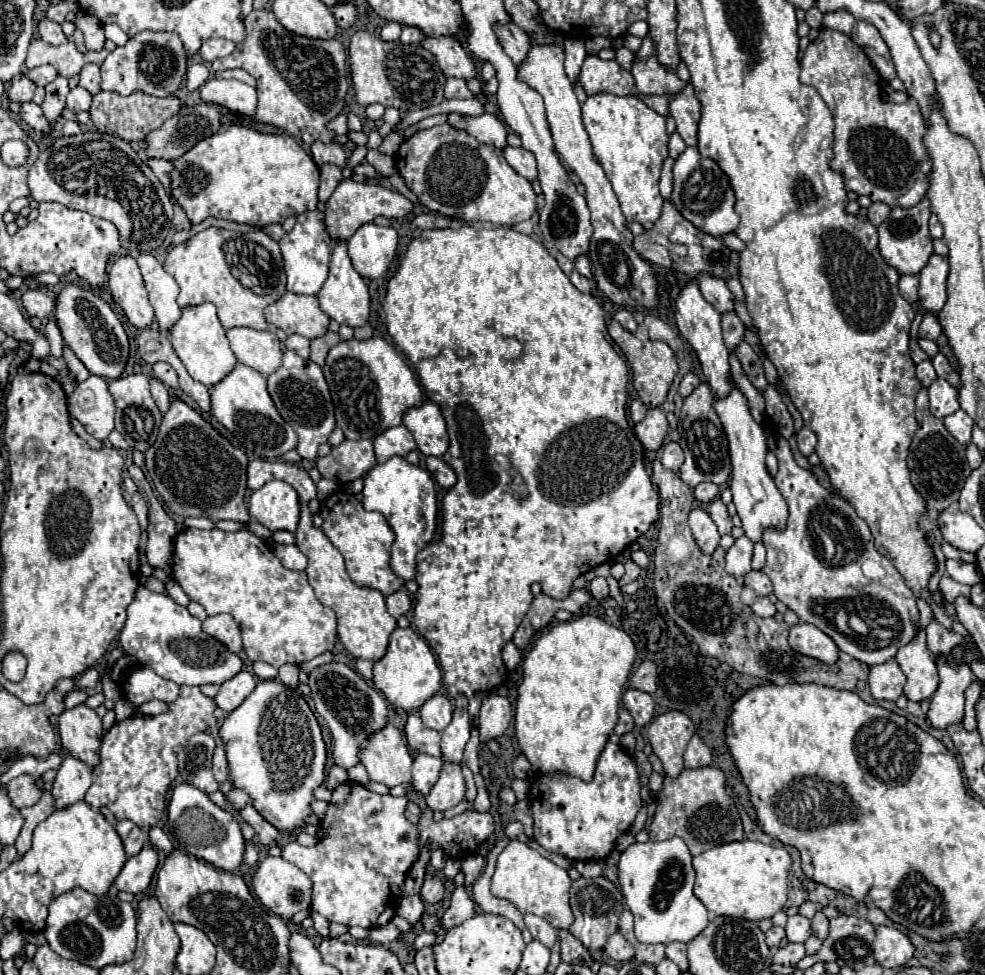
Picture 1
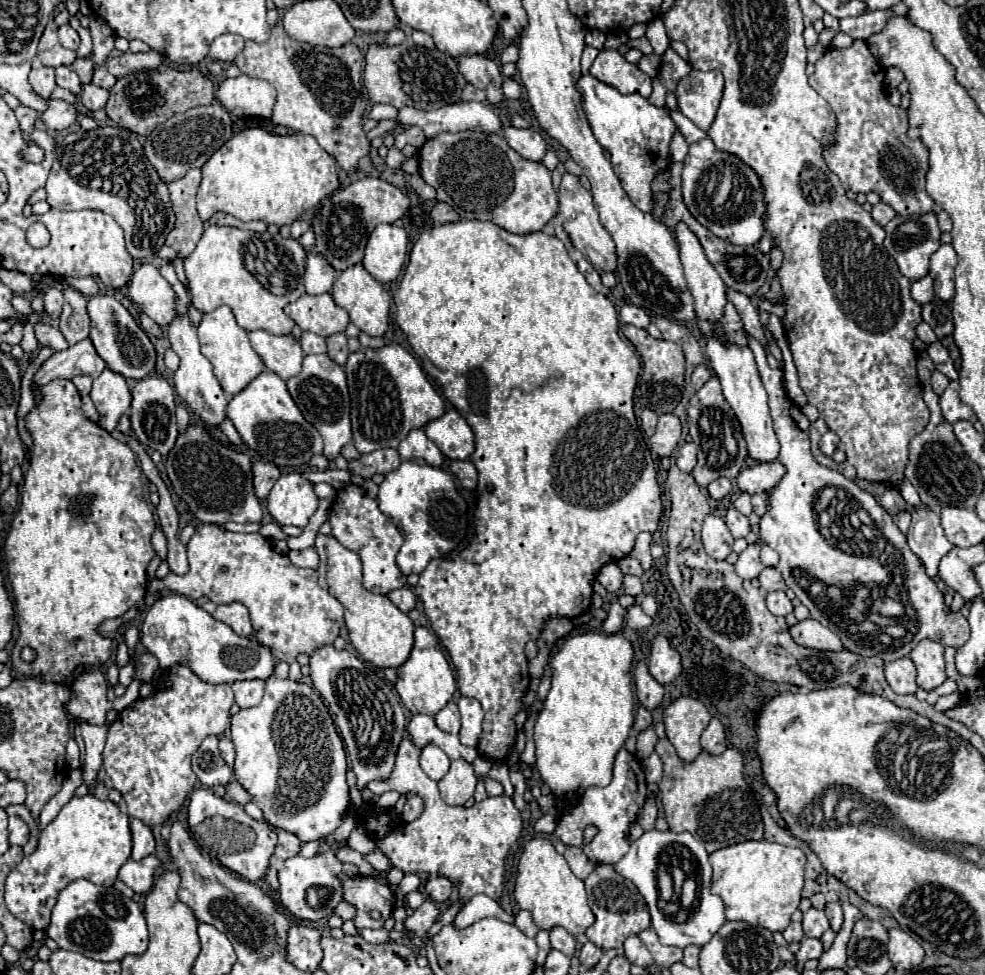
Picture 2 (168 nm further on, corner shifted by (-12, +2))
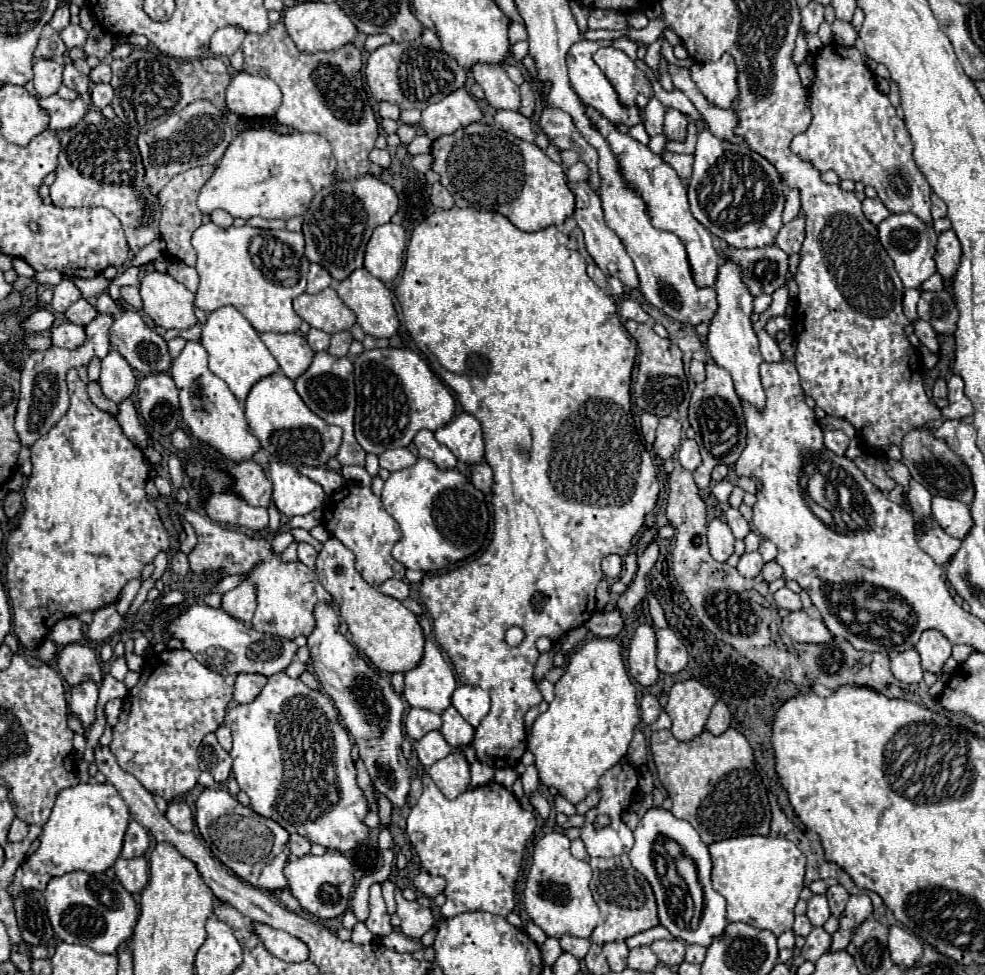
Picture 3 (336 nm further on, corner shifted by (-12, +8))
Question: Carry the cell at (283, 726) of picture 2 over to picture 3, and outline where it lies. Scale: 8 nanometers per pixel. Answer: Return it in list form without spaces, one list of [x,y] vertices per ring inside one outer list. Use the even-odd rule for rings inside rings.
[[[285,672],[273,674],[261,694],[249,702],[231,708],[225,716],[225,724],[233,732],[233,774],[239,788],[251,798],[251,808],[281,824],[289,834],[297,832],[313,844],[321,844],[329,850],[347,852],[367,838],[369,828],[363,824],[363,816],[369,812],[363,792],[355,782],[355,764],[351,760],[351,740],[345,728],[339,724],[339,712],[331,704],[329,696],[321,690],[307,688],[299,678],[289,678]]]

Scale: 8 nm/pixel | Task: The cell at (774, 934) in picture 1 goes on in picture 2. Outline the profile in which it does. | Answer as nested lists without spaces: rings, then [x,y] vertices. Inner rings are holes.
[[[791,922],[791,924],[787,926],[787,930],[783,932],[783,936],[785,936],[787,942],[801,942],[801,940],[805,938],[803,928],[801,928],[801,922]]]

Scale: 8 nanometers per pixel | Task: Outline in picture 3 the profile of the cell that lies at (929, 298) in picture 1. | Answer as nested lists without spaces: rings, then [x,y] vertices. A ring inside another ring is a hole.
[[[947,230],[947,232],[939,234],[935,264],[937,264],[937,272],[943,276],[945,282],[949,282],[955,276],[959,260],[961,260],[961,246],[959,246],[955,232]]]

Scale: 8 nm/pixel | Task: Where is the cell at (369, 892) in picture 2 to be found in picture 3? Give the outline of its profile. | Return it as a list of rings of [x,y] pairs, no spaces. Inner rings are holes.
[[[373,884],[371,886],[371,898],[369,898],[369,918],[365,922],[365,926],[375,934],[375,936],[385,936],[389,934],[393,928],[389,924],[389,914],[381,896],[381,884]]]

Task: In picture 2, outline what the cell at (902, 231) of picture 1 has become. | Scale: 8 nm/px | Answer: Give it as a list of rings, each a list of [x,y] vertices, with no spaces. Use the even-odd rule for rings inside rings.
[[[929,212],[929,214],[923,214],[923,216],[915,216],[915,214],[913,216],[895,216],[885,226],[885,232],[887,232],[885,248],[895,258],[901,274],[905,278],[909,278],[911,282],[921,280],[923,276],[927,276],[927,272],[929,272],[929,258],[941,246],[941,242],[939,242],[941,230],[937,226],[935,212]]]

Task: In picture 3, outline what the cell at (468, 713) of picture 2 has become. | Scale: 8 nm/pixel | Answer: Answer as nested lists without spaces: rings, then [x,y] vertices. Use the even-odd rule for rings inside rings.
[[[457,686],[451,702],[473,728],[477,728],[489,712],[489,694],[475,686]]]

